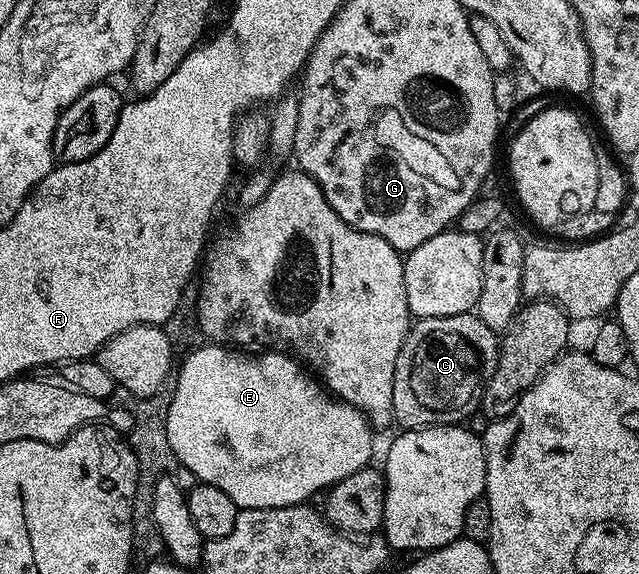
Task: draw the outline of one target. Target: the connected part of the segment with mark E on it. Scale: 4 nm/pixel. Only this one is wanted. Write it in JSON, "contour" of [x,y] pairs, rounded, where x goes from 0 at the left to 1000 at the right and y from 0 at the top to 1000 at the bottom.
{"contour":[[[319,601],[308,611],[300,611],[288,625],[288,634],[280,634],[272,653],[275,676],[266,681],[261,697],[263,725],[257,735],[257,753],[263,758],[266,782],[274,805],[294,814],[294,821],[315,841],[327,841],[347,859],[358,862],[369,875],[371,885],[387,887],[429,887],[430,883],[452,883],[468,876],[482,876],[487,862],[512,857],[529,838],[548,831],[548,824],[560,824],[560,817],[577,812],[582,801],[582,756],[585,746],[576,735],[576,726],[568,723],[554,706],[538,702],[526,693],[518,681],[509,678],[493,659],[480,653],[484,648],[459,620],[446,618],[430,608],[415,610],[412,615],[390,615],[382,608],[365,608],[357,601]]]}

